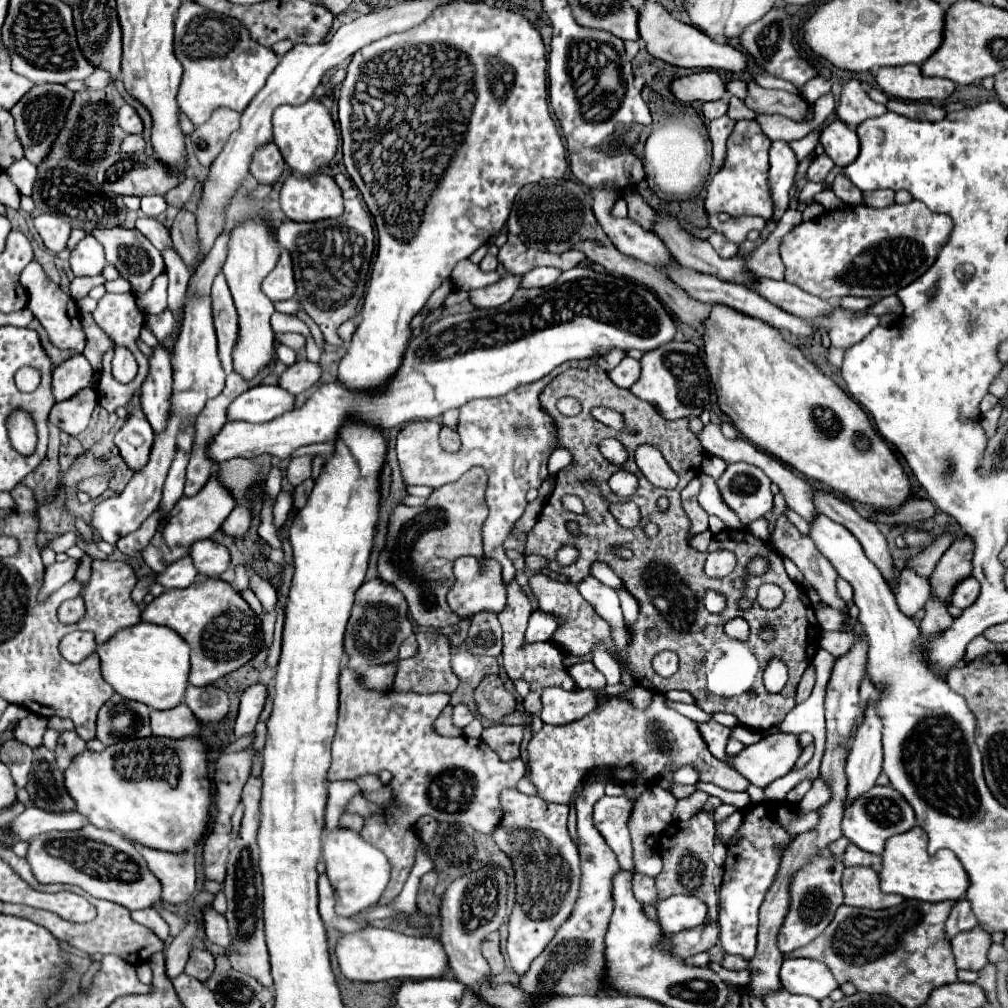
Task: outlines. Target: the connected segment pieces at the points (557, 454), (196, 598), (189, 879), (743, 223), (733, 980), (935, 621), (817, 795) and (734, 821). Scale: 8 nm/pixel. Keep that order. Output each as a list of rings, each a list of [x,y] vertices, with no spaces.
[[[555,449],[553,451],[553,455],[551,455],[551,459],[549,459],[549,473],[551,475],[555,475],[555,473],[559,473],[561,469],[565,469],[565,467],[569,467],[571,465],[571,461],[573,461],[573,455],[571,455],[571,451],[565,451],[565,449]]]
[[[221,579],[193,583],[187,589],[167,589],[143,609],[141,619],[153,625],[171,627],[191,645],[189,681],[197,687],[211,685],[227,673],[237,671],[263,647],[261,619],[253,613],[241,593]]]
[[[139,843],[133,845],[147,861],[149,871],[161,881],[163,901],[171,905],[181,905],[195,895],[197,877],[195,877],[195,855],[191,851],[167,853]]]
[[[713,214],[708,217],[708,223],[715,231],[725,233],[725,237],[729,237],[729,241],[741,245],[751,229],[763,231],[767,221],[763,217],[731,217],[729,221],[720,223],[718,221],[718,214]]]
[[[710,962],[708,967],[719,974],[720,978],[725,982],[737,986],[747,986],[750,983],[751,977],[748,970],[730,971],[713,962]]]
[[[931,595],[931,599],[925,605],[925,619],[921,623],[921,631],[925,631],[925,635],[933,635],[935,631],[943,631],[945,627],[949,627],[949,623],[953,623],[953,617],[947,611],[947,605],[937,599],[935,595]]]
[[[815,779],[813,787],[807,791],[807,795],[797,803],[797,811],[813,811],[817,807],[823,807],[831,798],[829,783],[825,779]]]
[[[735,811],[727,821],[723,821],[723,823],[717,825],[717,835],[719,835],[725,843],[729,843],[731,835],[735,835],[737,827],[739,827],[739,811]]]

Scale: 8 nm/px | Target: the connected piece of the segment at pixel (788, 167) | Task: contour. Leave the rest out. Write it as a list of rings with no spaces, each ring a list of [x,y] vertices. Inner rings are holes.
[[[773,141],[769,149],[771,171],[769,171],[769,187],[775,201],[775,215],[781,217],[789,207],[789,191],[793,187],[793,177],[797,171],[797,157],[787,141]]]

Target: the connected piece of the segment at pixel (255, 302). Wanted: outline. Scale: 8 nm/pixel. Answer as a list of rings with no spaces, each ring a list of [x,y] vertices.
[[[245,219],[235,223],[229,241],[229,255],[223,265],[223,275],[227,277],[239,315],[239,335],[237,343],[233,345],[233,371],[239,373],[245,381],[257,377],[273,359],[273,331],[269,319],[275,309],[273,301],[263,295],[261,281],[277,265],[279,253],[279,243],[271,231],[271,223],[263,219]]]

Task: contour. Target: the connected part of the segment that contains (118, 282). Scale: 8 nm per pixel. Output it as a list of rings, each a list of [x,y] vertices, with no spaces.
[[[119,277],[115,281],[107,281],[105,287],[107,287],[107,291],[113,291],[113,293],[131,293],[133,291],[131,285],[129,285],[129,281],[123,279],[123,277]]]

